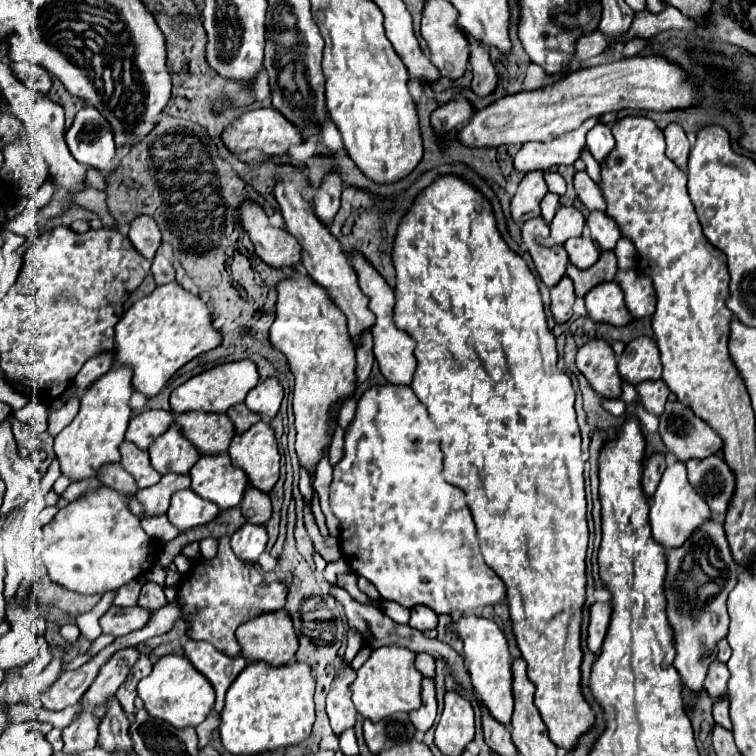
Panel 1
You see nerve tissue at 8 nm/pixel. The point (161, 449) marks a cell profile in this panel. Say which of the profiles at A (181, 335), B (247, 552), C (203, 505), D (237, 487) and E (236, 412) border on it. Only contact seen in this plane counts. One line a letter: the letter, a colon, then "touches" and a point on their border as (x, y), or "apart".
A: apart
B: apart
C: apart
D: touches (193, 464)
E: apart

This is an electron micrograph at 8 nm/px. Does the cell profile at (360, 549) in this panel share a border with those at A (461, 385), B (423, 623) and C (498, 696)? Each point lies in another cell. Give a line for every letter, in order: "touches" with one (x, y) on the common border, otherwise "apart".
A: touches (461, 489)
B: touches (427, 607)
C: touches (468, 613)

